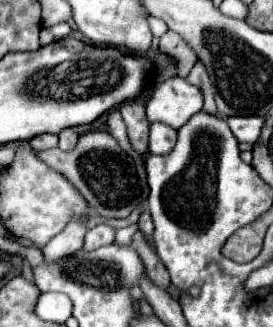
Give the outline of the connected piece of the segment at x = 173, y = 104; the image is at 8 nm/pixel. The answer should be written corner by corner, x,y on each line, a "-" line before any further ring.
171,77
153,87
147,101
147,119
161,121
179,129
203,107
203,95
197,87
181,77

